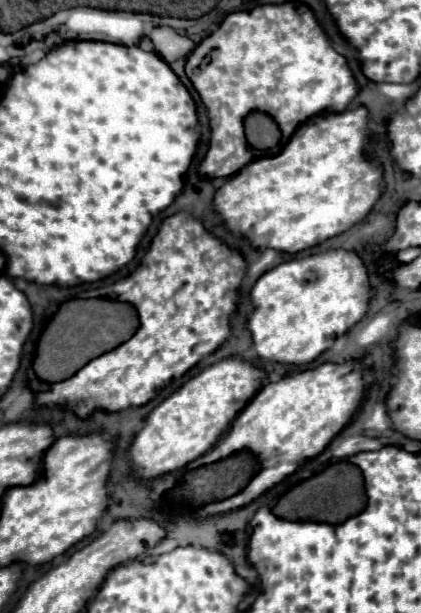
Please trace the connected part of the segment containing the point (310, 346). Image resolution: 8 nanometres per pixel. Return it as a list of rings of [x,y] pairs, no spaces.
[[[333,249],[293,261],[285,261],[271,271],[267,271],[251,289],[253,315],[249,319],[249,329],[253,333],[253,345],[257,349],[259,361],[281,361],[305,365],[329,349],[339,335],[349,331],[367,313],[371,299],[371,285],[367,267],[355,251]]]

